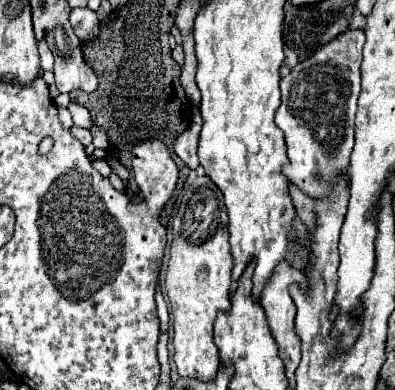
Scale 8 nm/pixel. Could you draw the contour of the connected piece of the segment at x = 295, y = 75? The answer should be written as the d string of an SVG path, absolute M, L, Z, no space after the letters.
M348 29L325 47L317 49L313 57L297 63L297 67L281 79L281 105L275 113L275 123L285 133L289 153L285 177L309 197L327 197L333 175L345 173L349 167L357 97L361 91L359 65L364 45L364 31Z

